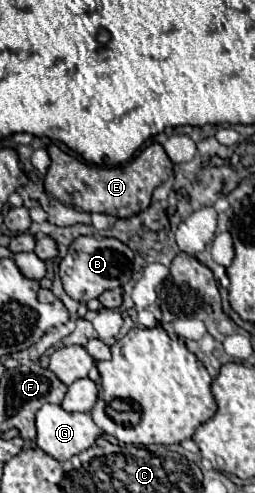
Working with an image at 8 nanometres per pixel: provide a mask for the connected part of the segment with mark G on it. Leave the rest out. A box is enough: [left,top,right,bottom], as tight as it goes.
[35,403,103,461]

